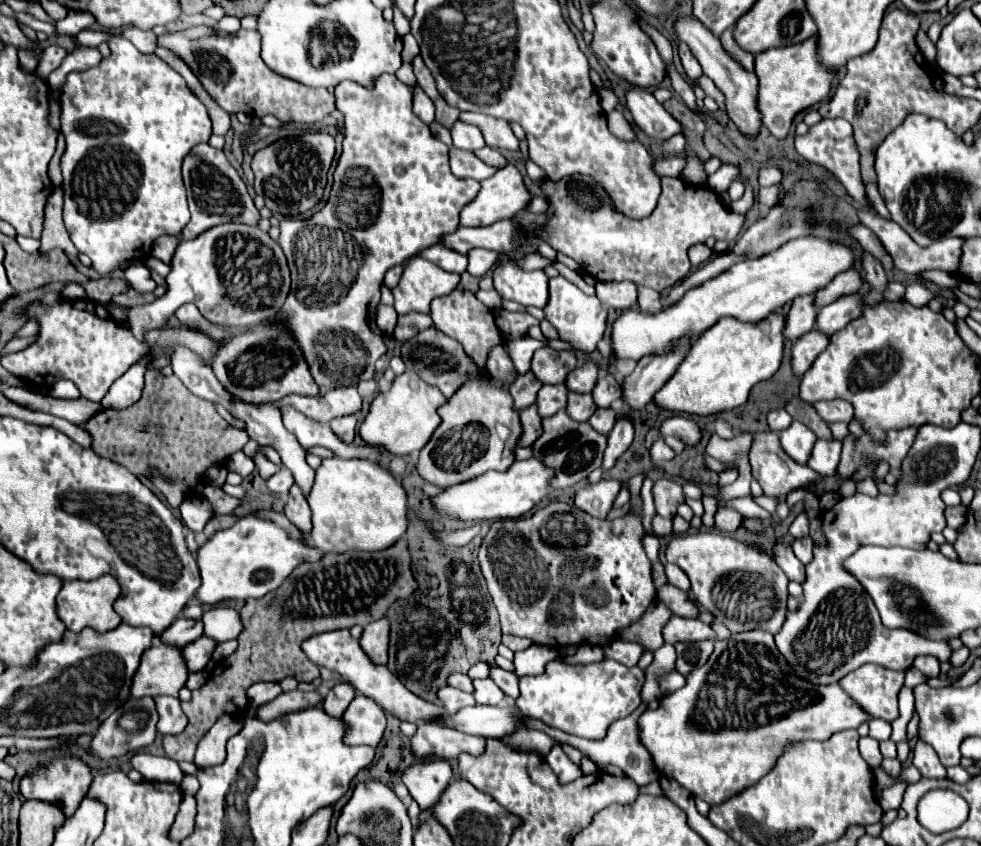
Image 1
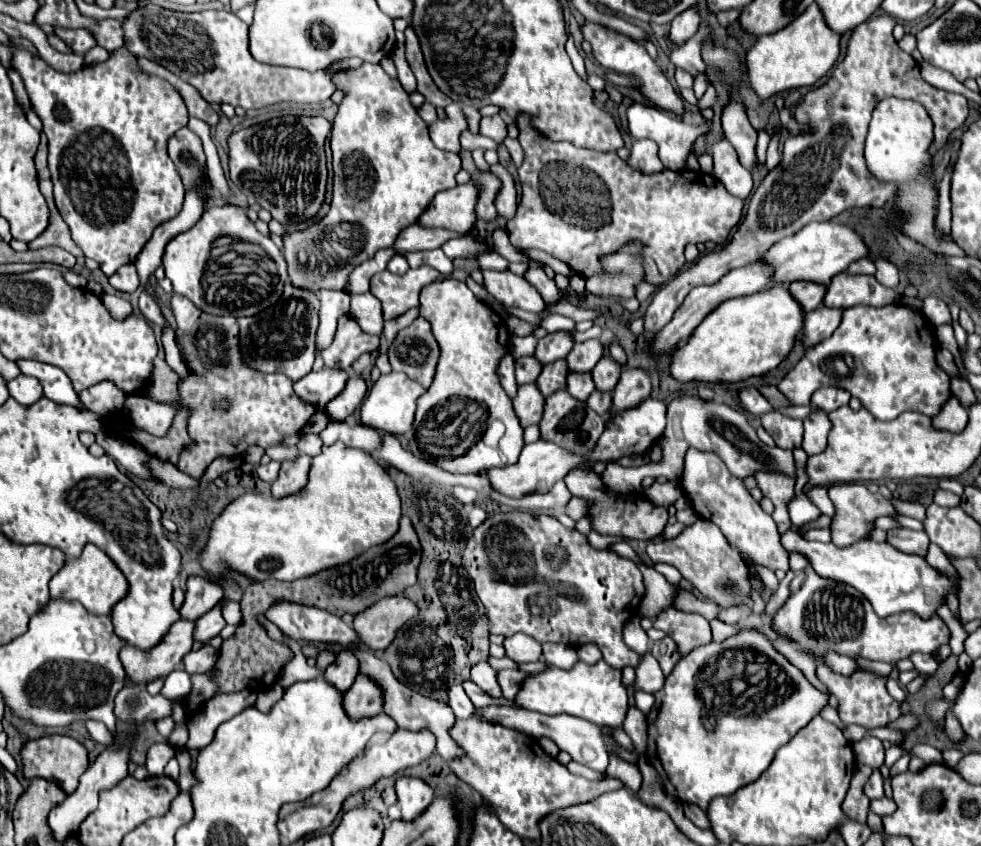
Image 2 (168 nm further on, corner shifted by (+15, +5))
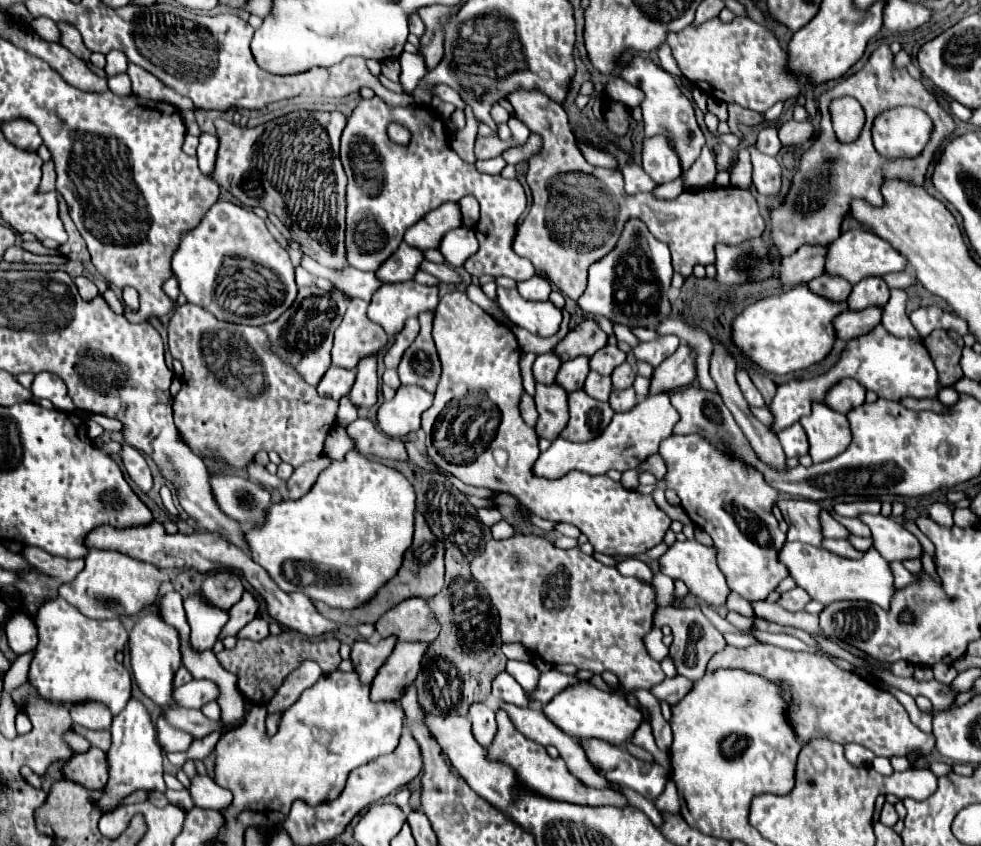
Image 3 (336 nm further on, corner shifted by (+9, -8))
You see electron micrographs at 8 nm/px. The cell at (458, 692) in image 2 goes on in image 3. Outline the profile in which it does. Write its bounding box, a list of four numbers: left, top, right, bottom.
[469,703,495,747]

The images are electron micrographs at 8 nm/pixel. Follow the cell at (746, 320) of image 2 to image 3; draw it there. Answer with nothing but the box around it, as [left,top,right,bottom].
[731,285,845,375]

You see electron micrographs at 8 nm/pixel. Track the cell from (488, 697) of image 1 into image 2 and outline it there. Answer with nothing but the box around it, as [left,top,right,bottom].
[471,662,501,698]

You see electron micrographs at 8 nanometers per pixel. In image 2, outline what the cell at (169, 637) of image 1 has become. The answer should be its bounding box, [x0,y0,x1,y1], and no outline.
[179,576,225,620]

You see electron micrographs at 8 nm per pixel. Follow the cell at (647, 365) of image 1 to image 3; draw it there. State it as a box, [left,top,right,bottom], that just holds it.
[777,247,825,287]

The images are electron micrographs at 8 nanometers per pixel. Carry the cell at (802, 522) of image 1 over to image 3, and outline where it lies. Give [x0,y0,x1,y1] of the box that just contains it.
[779,543,895,611]

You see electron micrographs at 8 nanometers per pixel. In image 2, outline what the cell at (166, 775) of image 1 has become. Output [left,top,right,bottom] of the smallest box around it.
[85,720,113,746]

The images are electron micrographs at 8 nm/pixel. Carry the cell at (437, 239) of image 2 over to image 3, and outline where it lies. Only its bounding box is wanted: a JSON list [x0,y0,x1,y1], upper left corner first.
[377,241,423,283]

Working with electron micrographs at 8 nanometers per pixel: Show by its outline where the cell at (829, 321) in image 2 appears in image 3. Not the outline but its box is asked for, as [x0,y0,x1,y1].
[833,307,883,341]

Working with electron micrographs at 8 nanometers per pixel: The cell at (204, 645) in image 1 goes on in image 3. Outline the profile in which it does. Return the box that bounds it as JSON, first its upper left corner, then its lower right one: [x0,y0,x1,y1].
[219,593,257,639]

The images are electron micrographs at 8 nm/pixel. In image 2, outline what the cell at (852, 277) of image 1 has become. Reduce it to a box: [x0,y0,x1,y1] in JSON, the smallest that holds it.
[847,258,875,274]

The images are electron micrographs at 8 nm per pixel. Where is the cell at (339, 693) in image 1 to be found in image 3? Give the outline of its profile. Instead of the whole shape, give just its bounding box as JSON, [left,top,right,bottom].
[351,637,397,685]

